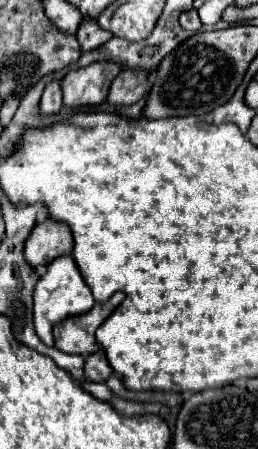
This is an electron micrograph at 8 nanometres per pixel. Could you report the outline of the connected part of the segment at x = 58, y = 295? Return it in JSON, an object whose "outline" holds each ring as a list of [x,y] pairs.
{"outline":[[[61,256],[57,260],[53,260],[53,264],[47,266],[47,272],[43,278],[39,278],[37,286],[35,286],[35,312],[33,312],[33,326],[37,336],[45,342],[47,346],[54,346],[54,338],[51,336],[51,328],[59,322],[63,322],[69,316],[79,316],[85,314],[93,308],[95,300],[93,294],[89,290],[89,286],[85,284],[83,276],[79,274],[77,264],[73,262],[71,256]]]}

